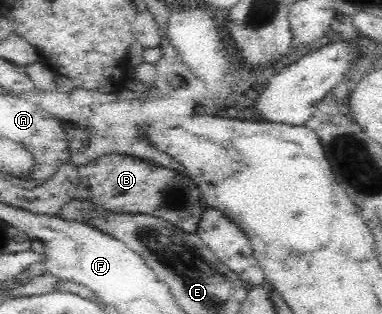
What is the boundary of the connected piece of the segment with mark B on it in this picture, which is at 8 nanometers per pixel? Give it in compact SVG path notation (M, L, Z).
M110 153L79 166L80 184L77 197L90 199L115 213L132 213L155 216L181 228L183 232L195 234L202 213L207 206L201 190L186 174L182 176L171 168L156 166L146 160L130 155Z

